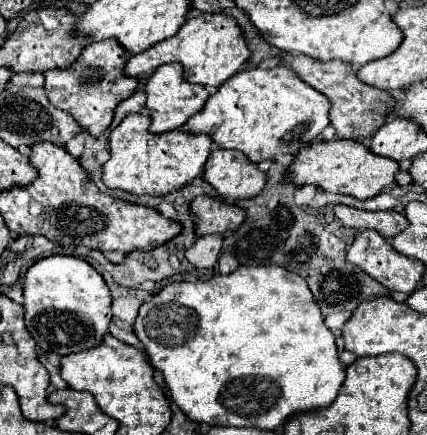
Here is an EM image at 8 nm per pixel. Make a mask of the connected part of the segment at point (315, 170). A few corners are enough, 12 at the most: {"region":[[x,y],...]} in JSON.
{"region":[[359,140],[317,142],[289,168],[315,184],[359,200],[397,184],[399,162]]}

